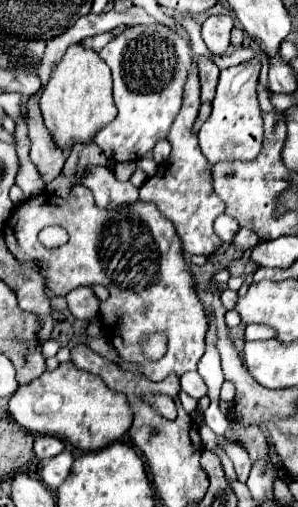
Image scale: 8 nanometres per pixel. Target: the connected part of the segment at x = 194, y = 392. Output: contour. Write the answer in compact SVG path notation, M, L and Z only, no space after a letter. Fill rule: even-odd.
M191 371L191 373L183 373L181 375L181 389L195 397L195 399L201 399L203 395L207 395L207 385L203 381L203 377L197 373L197 371Z

